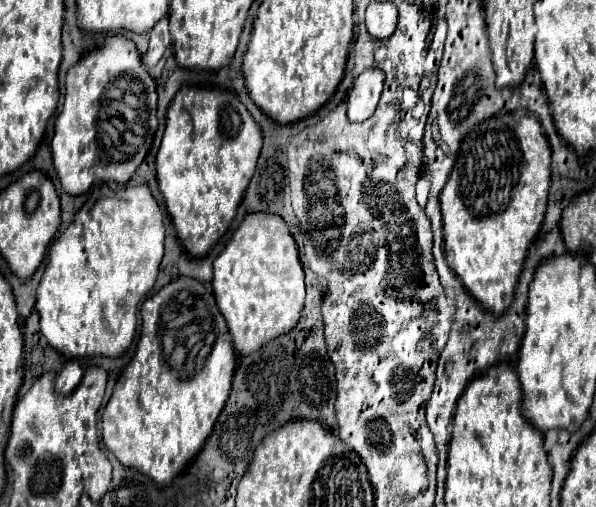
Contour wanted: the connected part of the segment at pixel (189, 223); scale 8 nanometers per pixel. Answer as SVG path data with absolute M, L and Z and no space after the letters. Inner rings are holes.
M181 88L177 92L167 112L167 126L155 164L159 190L165 198L165 206L171 214L175 232L189 256L203 258L211 250L211 246L229 230L245 188L255 172L259 152L261 128L235 94L207 88Z

